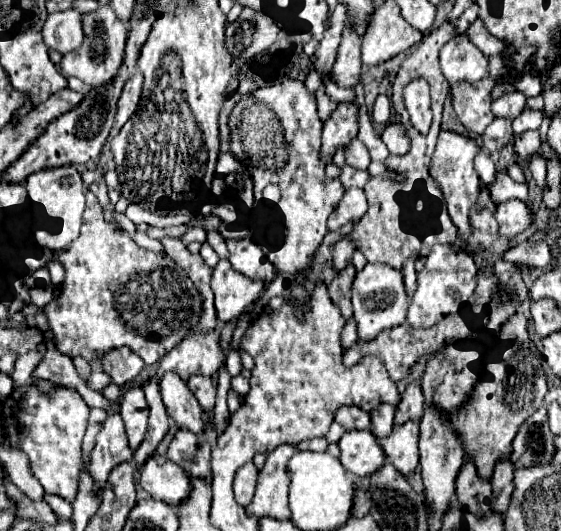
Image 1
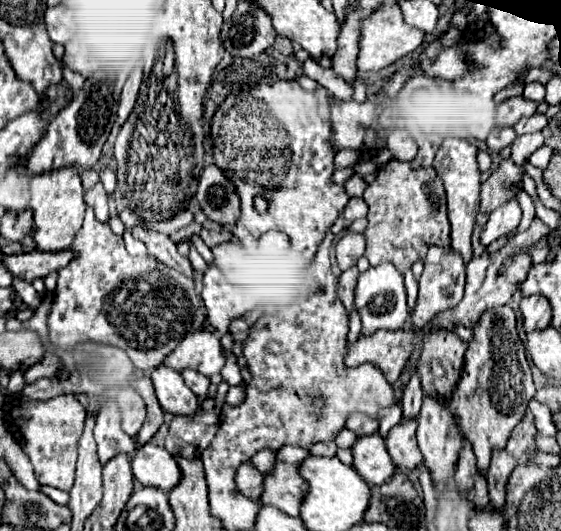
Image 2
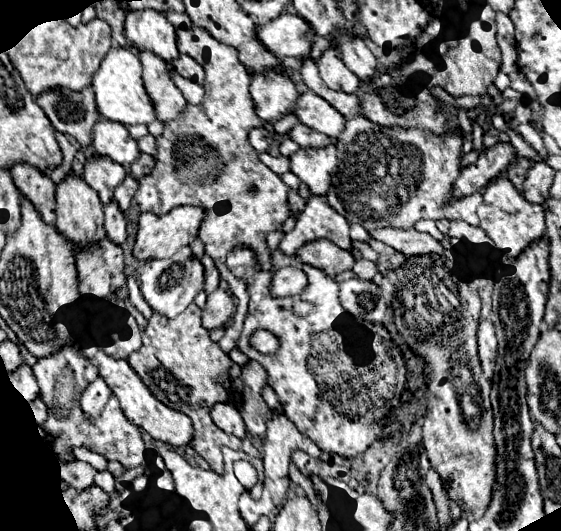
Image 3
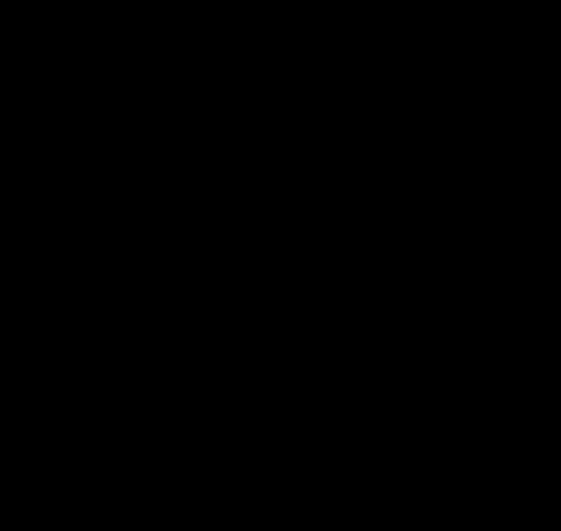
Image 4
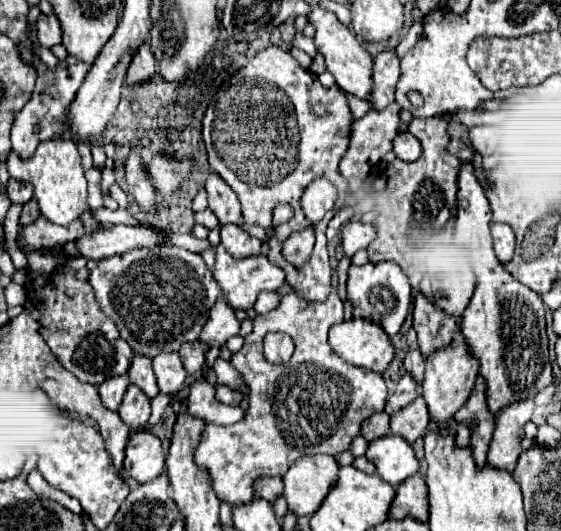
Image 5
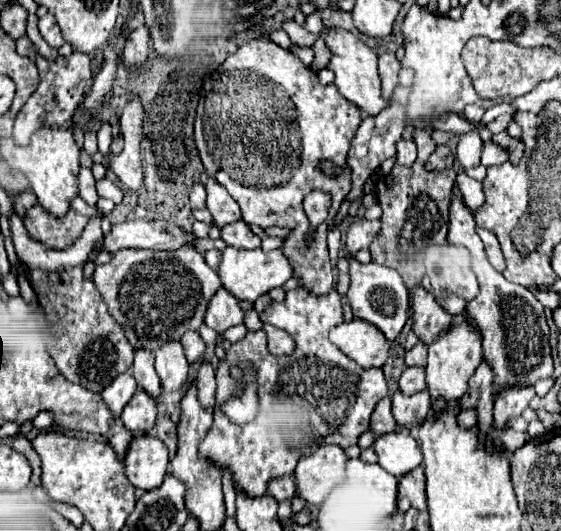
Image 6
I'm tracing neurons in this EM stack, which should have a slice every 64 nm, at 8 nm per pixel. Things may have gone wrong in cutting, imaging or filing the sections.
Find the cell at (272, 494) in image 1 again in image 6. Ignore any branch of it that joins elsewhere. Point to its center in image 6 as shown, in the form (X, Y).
(322, 472)

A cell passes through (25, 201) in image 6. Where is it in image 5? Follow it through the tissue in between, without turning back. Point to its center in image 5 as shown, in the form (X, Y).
(31, 211)

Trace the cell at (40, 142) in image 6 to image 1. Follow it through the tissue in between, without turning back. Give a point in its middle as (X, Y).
(58, 198)

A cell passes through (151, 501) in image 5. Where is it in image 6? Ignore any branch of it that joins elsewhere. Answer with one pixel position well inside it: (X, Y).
(151, 530)

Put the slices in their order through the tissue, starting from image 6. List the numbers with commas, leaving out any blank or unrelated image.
6, 5, 3, 2, 1

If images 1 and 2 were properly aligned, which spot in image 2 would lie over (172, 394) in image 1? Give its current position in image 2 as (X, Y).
(167, 394)

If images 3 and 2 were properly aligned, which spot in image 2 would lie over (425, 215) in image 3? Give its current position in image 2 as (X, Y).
(127, 249)

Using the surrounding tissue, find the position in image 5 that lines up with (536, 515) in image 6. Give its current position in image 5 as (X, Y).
(544, 517)

